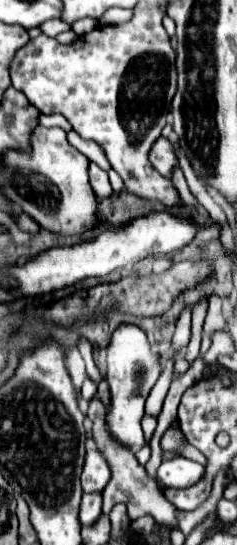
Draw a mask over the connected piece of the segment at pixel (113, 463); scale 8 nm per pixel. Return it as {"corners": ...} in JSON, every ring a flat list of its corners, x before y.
{"corners":[[93,398,89,402,89,410,87,410,87,416,91,418,93,422,93,438,97,442,97,448,101,450,101,454,105,456,105,460,111,469,111,480,109,484,105,486,103,490,103,514,109,514,111,508,117,504,117,502,123,502,127,506,127,514,129,514,129,520,137,520,139,516,145,516,145,514,151,514,155,518,157,524,165,524,169,528,177,528,177,518,175,518,175,506,159,492,157,488,157,480,147,478,147,472,145,468,137,462,135,458,135,452,133,450,127,450,127,448,121,448,121,444,117,444,117,440,109,440,109,432,105,432,105,412,107,408,103,406,103,402,99,398]]}

